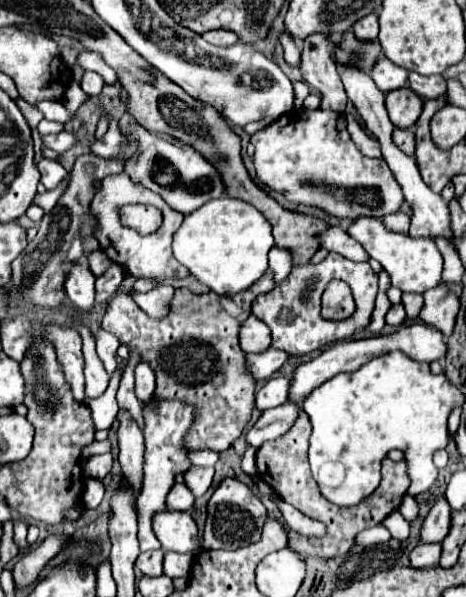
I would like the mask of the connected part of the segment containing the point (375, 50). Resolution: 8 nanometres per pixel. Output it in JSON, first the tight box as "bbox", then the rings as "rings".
{"bbox":[335,30,381,72],"rings":[[[353,30],[345,32],[339,46],[335,48],[337,64],[357,66],[357,70],[365,70],[365,72],[371,72],[379,54],[381,54],[381,46],[377,40],[357,42],[357,38],[353,38]]]}

